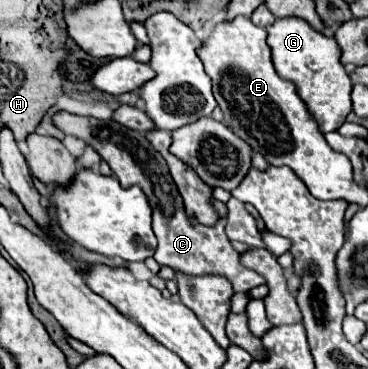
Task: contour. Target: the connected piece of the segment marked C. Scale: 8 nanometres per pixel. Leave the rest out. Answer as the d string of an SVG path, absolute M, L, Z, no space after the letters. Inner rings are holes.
M56 111L52 121L64 135L78 137L86 145L96 149L100 157L110 165L120 185L142 187L142 191L148 197L148 203L152 205L152 229L158 237L154 259L160 265L168 265L184 275L222 275L232 283L234 291L244 291L244 293L264 283L264 277L240 265L238 251L232 249L230 239L224 233L224 225L226 225L224 219L220 219L214 227L204 227L194 217L186 215L184 201L180 199L176 183L168 173L166 161L160 157L160 153L156 153L156 149L152 149L144 133L132 131L116 121L102 121L96 117L74 115L68 111ZM120 133L122 133L122 139L120 139Z

